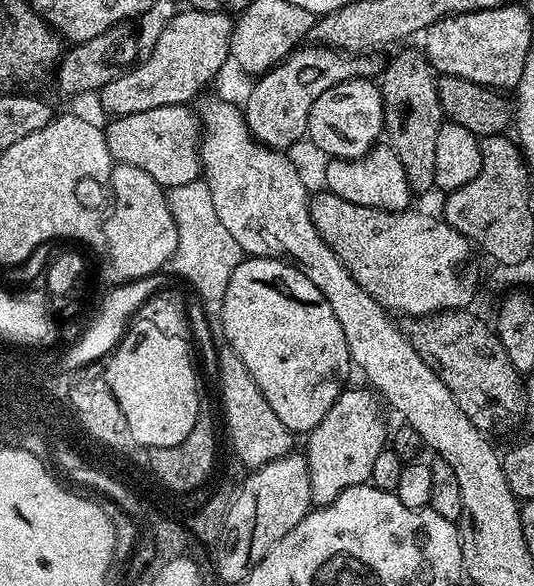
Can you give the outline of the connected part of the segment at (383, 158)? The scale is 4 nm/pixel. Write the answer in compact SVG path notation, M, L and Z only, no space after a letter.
M377 143L367 154L353 160L332 158L327 163L324 168L323 187L329 192L338 194L338 198L346 198L346 202L354 202L354 206L370 206L387 212L402 212L414 199L412 187L406 178L406 170L398 154L387 143Z

